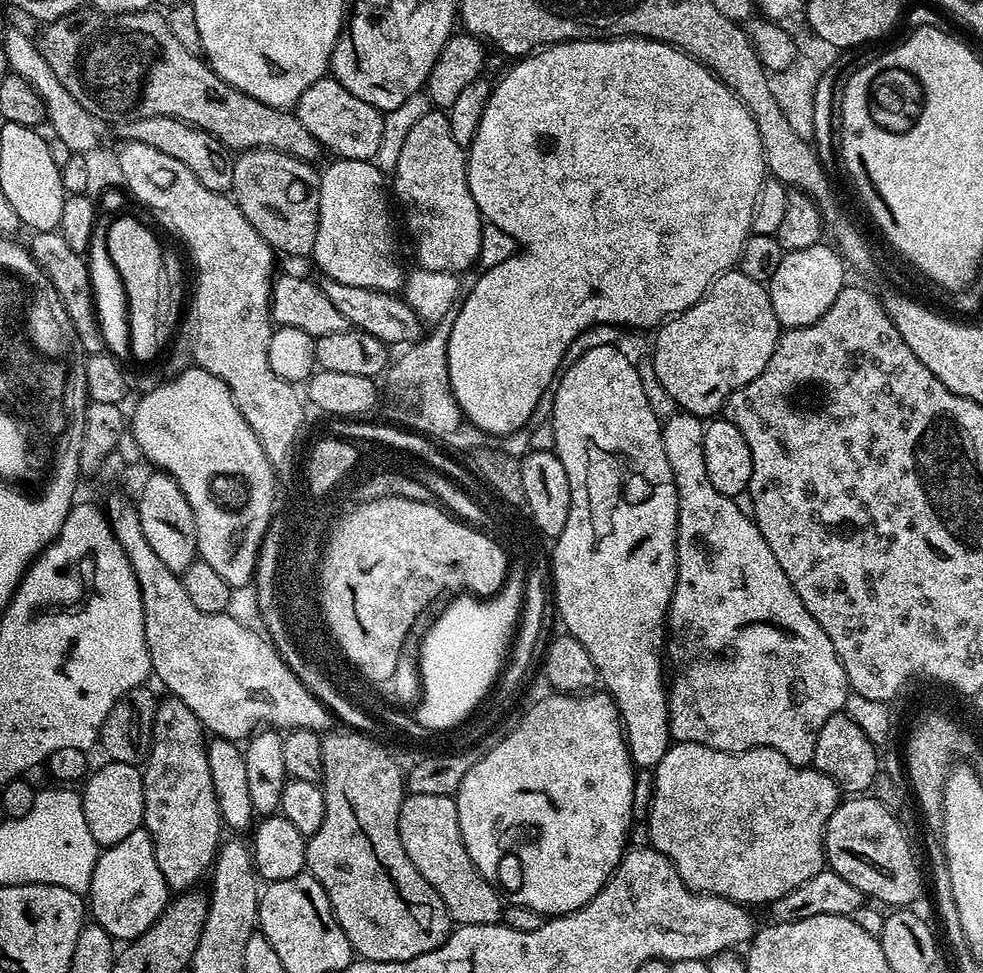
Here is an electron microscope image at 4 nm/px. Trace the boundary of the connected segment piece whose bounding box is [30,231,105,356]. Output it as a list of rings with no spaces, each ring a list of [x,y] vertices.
[[[59,231],[38,232],[38,233],[35,233],[35,235],[33,235],[31,238],[33,239],[32,244],[30,243],[30,251],[32,253],[32,257],[34,257],[36,259],[36,264],[37,264],[37,266],[40,267],[43,279],[45,281],[48,279],[49,282],[52,283],[52,284],[49,284],[50,288],[51,288],[51,291],[55,292],[57,300],[60,301],[60,306],[61,306],[63,315],[66,317],[67,323],[70,325],[71,331],[74,333],[74,336],[75,336],[74,331],[76,331],[76,336],[77,336],[78,339],[80,339],[80,344],[81,344],[82,347],[85,348],[85,350],[86,350],[85,353],[87,353],[88,356],[99,356],[99,355],[101,355],[101,353],[103,353],[105,351],[105,344],[103,342],[103,336],[100,333],[99,320],[96,317],[95,302],[93,300],[92,290],[91,290],[91,279],[88,276],[87,267],[82,266],[81,253],[75,252],[74,250],[70,250],[70,242],[66,242],[66,238],[64,236],[60,235]]]

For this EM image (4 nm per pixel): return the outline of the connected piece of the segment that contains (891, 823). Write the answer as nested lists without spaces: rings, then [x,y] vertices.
[[[871,795],[843,799],[827,820],[824,852],[829,869],[881,905],[904,908],[921,894],[922,878],[912,851],[894,813]]]

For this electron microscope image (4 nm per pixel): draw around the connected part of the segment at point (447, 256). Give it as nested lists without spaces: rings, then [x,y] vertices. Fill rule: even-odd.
[[[429,110],[406,134],[390,184],[396,187],[395,203],[408,208],[404,224],[416,243],[419,267],[460,274],[477,263],[485,221],[470,194],[466,148],[454,140],[451,122],[443,111]]]

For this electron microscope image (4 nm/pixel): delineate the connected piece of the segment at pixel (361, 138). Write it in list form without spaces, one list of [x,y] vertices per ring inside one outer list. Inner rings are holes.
[[[325,78],[314,82],[302,98],[294,106],[294,115],[306,130],[320,144],[321,149],[333,152],[339,159],[356,159],[371,161],[378,150],[378,142],[382,142],[382,126],[385,113],[379,112],[370,102],[362,102],[362,98],[354,98],[346,86],[342,86],[334,78]]]

